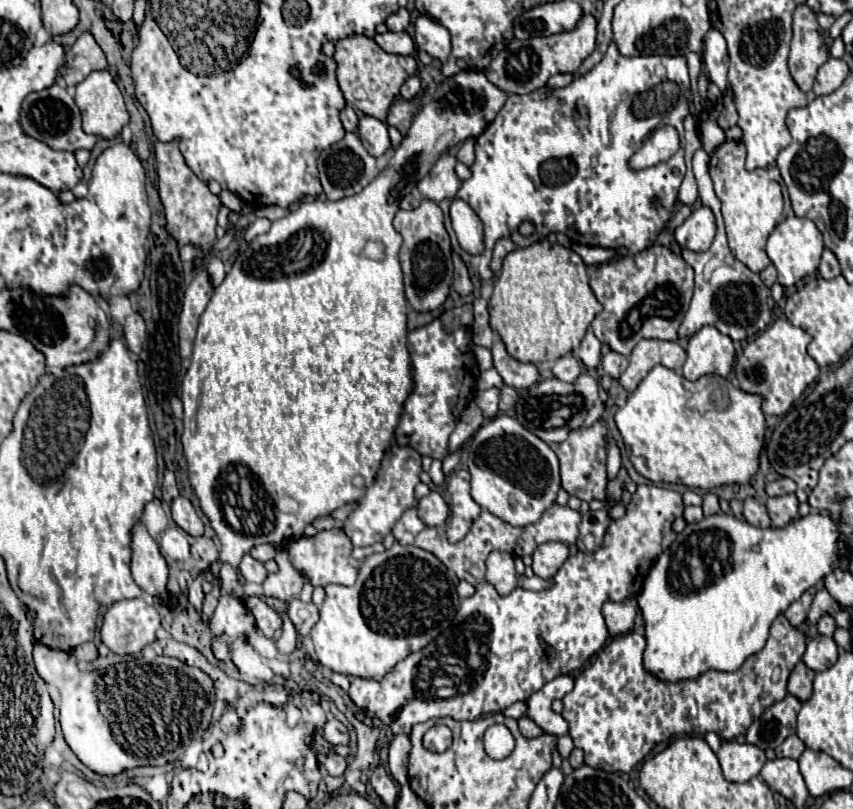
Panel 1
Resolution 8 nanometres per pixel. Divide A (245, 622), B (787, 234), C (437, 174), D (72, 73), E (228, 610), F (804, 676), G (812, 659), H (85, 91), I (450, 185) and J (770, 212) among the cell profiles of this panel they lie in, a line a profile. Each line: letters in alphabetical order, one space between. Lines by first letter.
A E
B
C I
D
F
G
H
J

